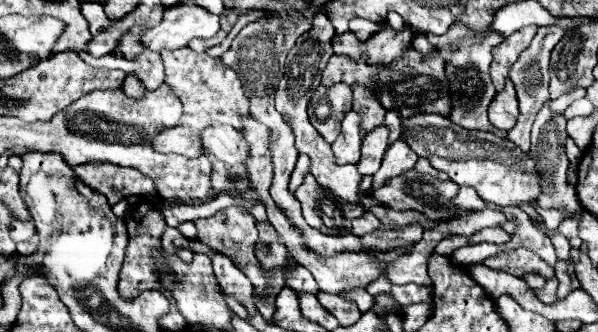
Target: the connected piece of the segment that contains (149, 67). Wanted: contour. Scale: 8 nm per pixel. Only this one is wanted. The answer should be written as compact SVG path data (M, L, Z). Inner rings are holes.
M142 51L133 60L124 59L124 57L118 57L114 53L110 55L104 55L100 59L94 59L90 57L88 53L78 52L79 57L92 67L104 67L107 69L119 69L124 73L136 73L146 89L156 89L164 83L164 65L162 65L162 57L160 53L154 53L154 51Z

